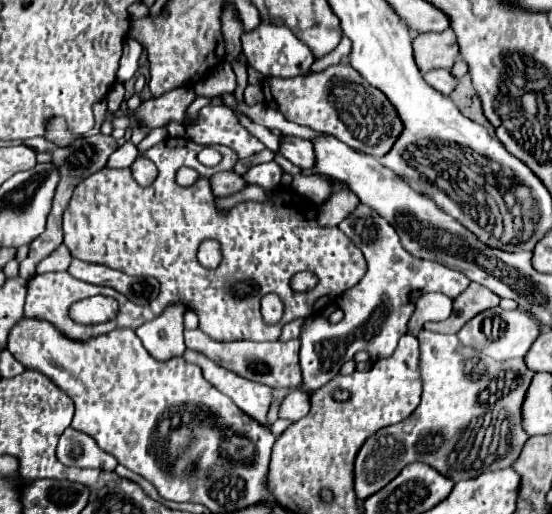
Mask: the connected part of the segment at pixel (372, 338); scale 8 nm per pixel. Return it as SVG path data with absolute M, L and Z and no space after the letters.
M362 203L338 225L338 229L346 233L364 253L368 261L368 273L358 285L354 285L354 289L342 293L340 305L344 309L344 319L340 323L332 325L326 317L314 315L316 329L308 329L306 317L300 331L300 365L302 373L310 375L310 379L302 379L298 387L304 393L314 391L330 381L338 373L340 365L350 361L358 351L378 353L378 359L390 357L398 345L398 339L406 333L406 323L414 311L416 297L428 291L440 291L454 299L470 285L466 275L452 271L446 265L410 257L410 253L402 249L394 227L374 209Z

